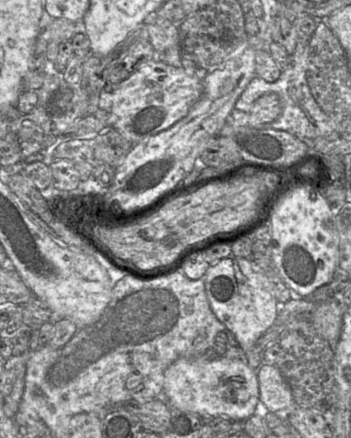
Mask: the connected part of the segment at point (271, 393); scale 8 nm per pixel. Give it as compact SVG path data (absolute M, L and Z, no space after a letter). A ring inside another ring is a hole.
M261 364L257 369L259 398L269 412L289 412L295 406L290 387L276 365Z

